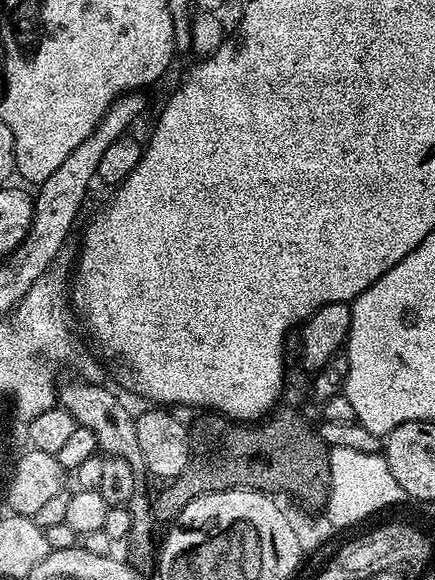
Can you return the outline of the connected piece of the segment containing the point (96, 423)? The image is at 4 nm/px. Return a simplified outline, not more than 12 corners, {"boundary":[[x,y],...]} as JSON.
{"boundary":[[103,383],[58,390],[59,407],[94,430],[109,457],[144,468],[136,416]]}

